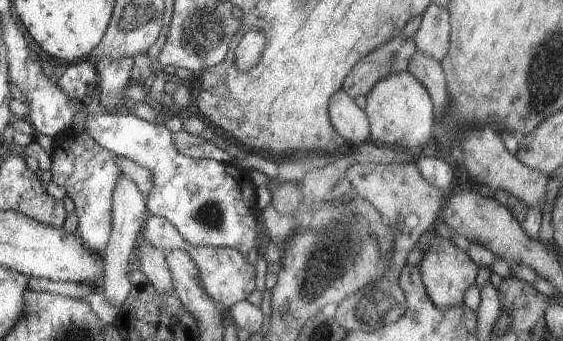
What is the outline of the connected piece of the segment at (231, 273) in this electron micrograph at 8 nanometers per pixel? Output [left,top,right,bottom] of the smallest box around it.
[187,246,255,309]

